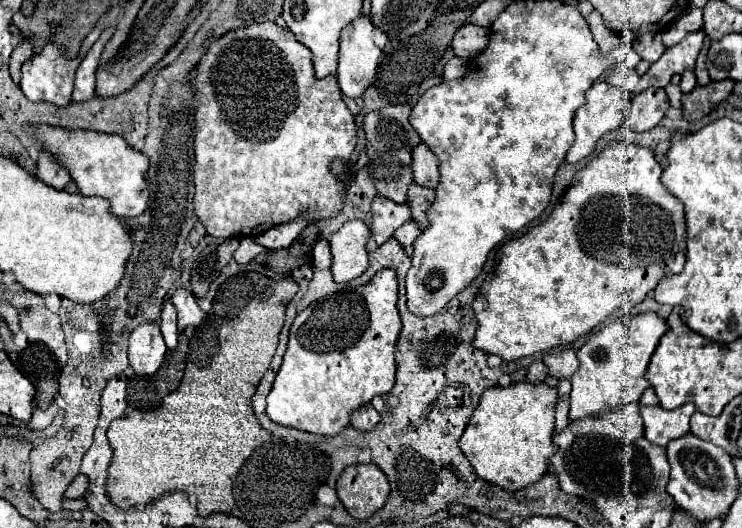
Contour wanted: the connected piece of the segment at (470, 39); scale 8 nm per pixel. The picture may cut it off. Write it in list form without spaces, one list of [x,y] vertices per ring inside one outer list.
[[[464,25],[454,37],[454,53],[462,59],[478,57],[488,45],[488,29],[480,25]]]

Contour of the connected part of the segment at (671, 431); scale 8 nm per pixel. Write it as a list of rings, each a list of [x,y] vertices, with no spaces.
[[[692,403],[682,405],[678,409],[666,411],[660,405],[658,407],[642,407],[642,419],[644,419],[644,437],[660,447],[666,447],[672,439],[682,437],[690,431],[690,417],[696,411]]]

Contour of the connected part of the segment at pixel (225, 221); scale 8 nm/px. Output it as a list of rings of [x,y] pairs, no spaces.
[[[252,23],[246,29],[226,33],[224,37],[220,37],[220,41],[214,41],[212,47],[208,49],[208,53],[202,57],[202,61],[196,67],[194,99],[196,99],[196,137],[194,137],[196,197],[194,197],[194,207],[196,207],[200,221],[204,223],[206,231],[208,231],[208,235],[220,237],[220,239],[230,239],[232,235],[236,235],[236,237],[258,235],[258,233],[268,231],[274,225],[290,223],[296,217],[306,217],[310,223],[316,223],[322,219],[336,217],[342,211],[342,207],[346,203],[348,181],[334,177],[328,171],[328,163],[332,163],[332,159],[336,159],[336,157],[350,159],[350,155],[356,147],[356,141],[358,141],[358,127],[354,123],[354,115],[350,113],[350,109],[346,107],[346,103],[342,99],[336,77],[316,79],[310,51],[300,41],[296,41],[296,37],[288,29],[282,29],[276,23]]]

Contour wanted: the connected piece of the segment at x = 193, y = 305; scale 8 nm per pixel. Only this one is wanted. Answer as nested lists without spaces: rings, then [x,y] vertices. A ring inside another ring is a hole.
[[[180,287],[176,289],[172,303],[178,311],[178,331],[184,331],[186,327],[200,327],[206,321],[206,313],[198,307],[196,297],[190,289]]]

